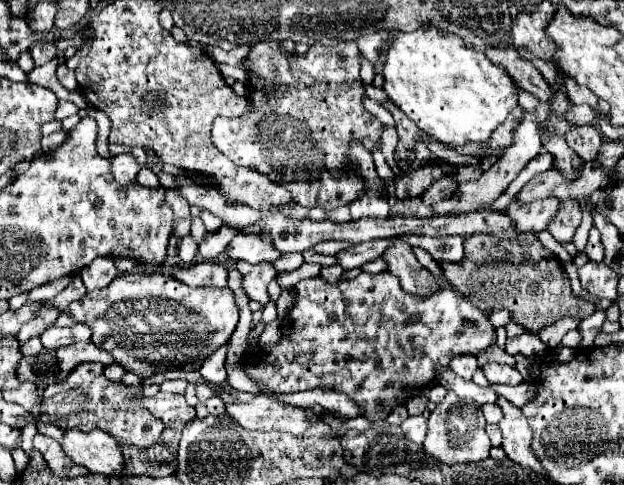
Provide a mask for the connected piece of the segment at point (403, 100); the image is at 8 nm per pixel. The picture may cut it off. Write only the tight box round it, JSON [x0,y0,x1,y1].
[382,25,518,147]

